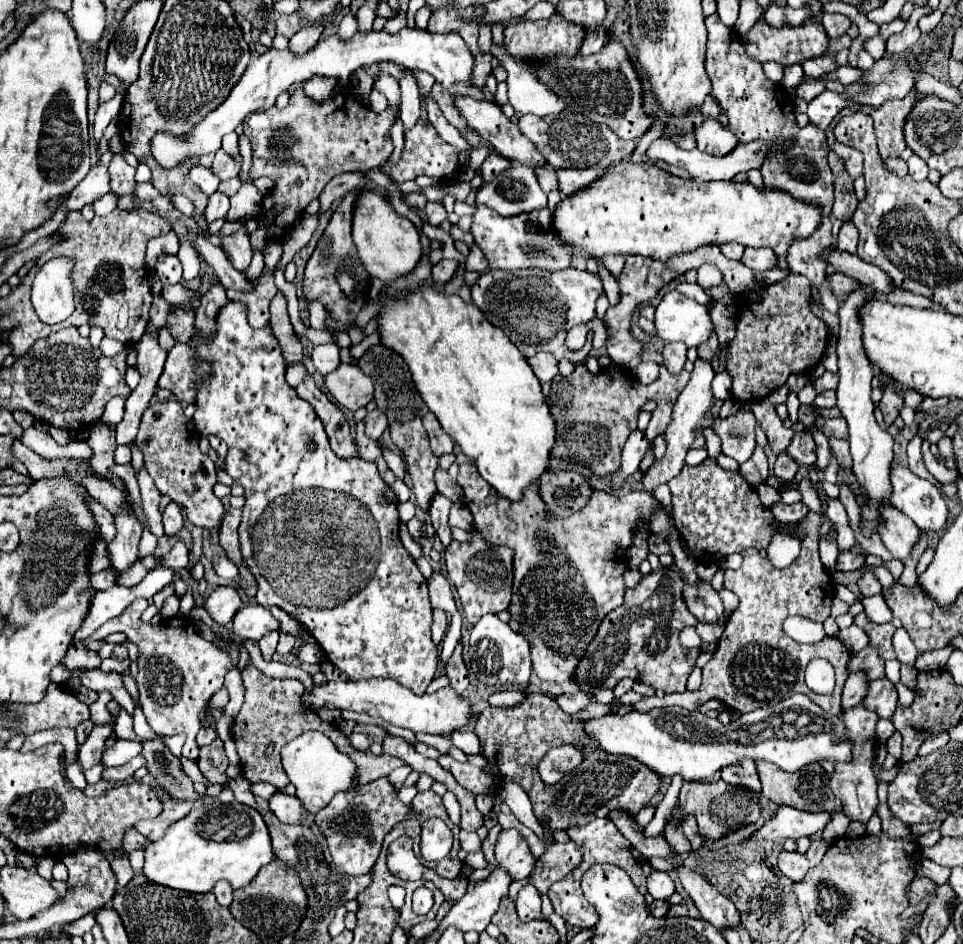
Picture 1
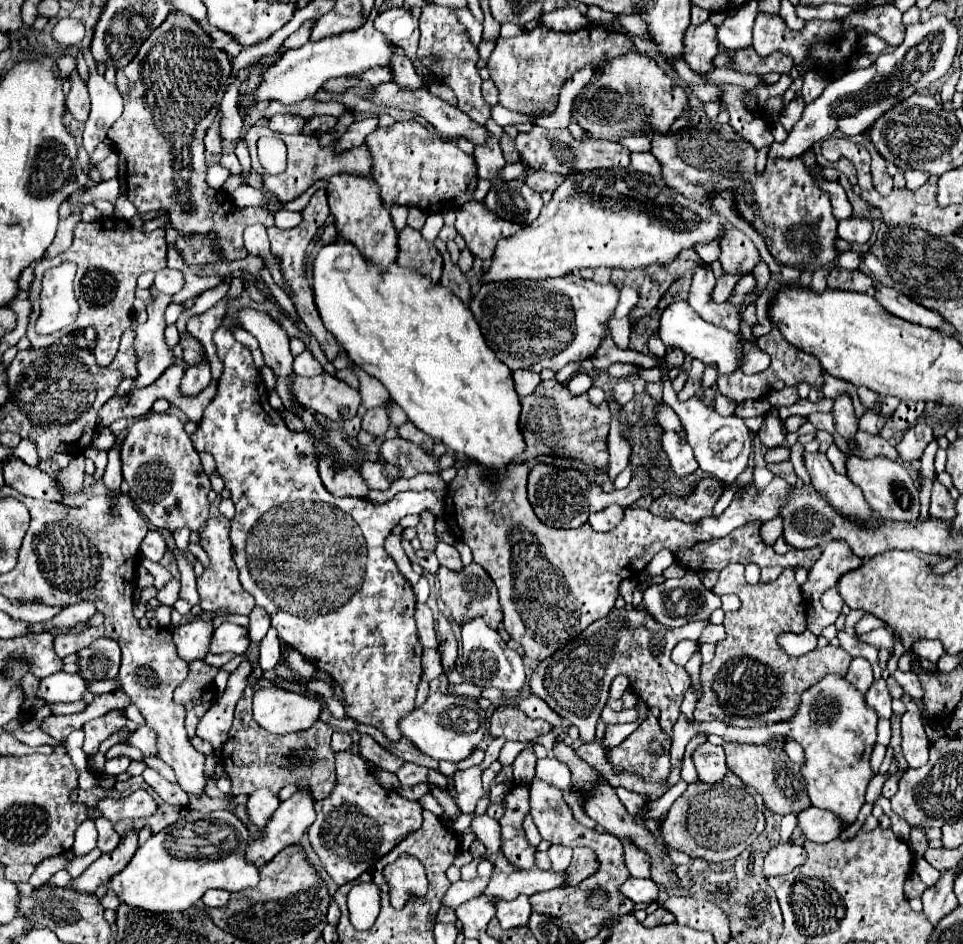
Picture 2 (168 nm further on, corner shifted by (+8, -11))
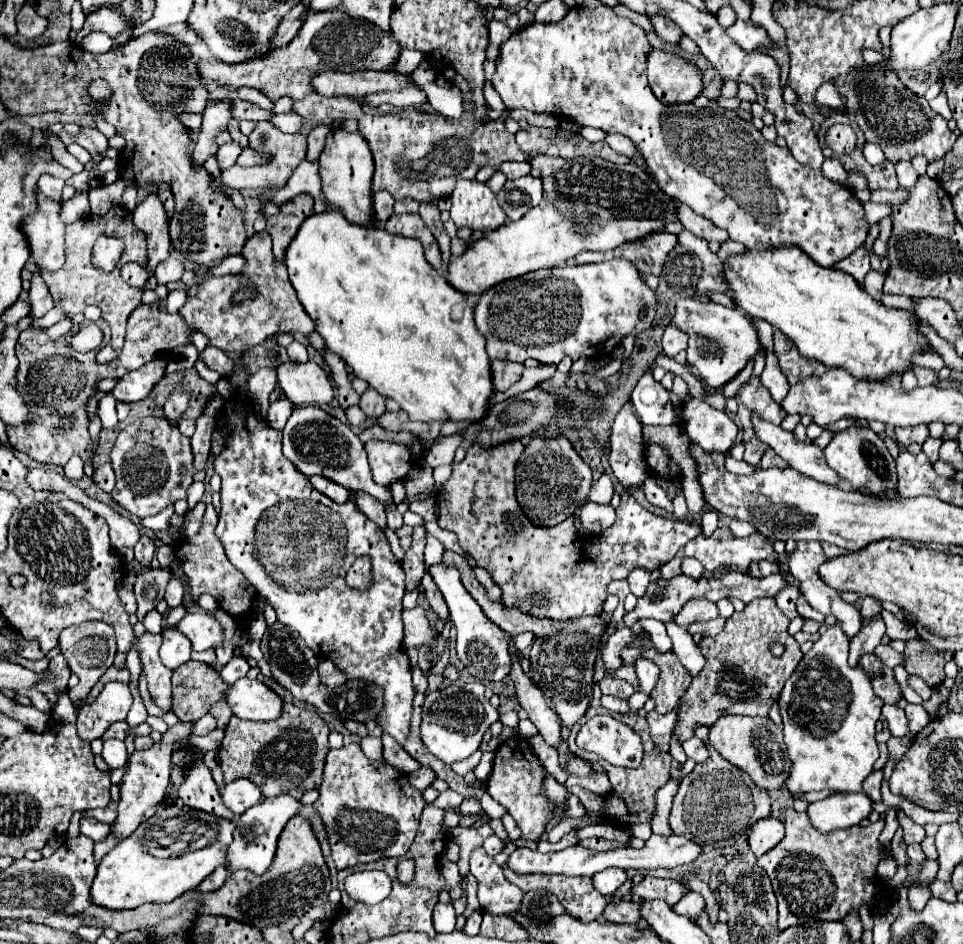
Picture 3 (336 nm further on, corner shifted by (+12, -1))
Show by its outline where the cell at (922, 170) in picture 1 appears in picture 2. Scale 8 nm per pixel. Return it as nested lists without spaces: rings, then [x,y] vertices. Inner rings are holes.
[[[904,171],[904,177],[906,177],[908,189],[918,189],[928,181],[928,175],[922,173],[922,171]]]

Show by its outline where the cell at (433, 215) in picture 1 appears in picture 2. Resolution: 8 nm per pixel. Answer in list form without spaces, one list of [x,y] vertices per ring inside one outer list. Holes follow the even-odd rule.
[[[412,207],[412,209],[410,209],[410,215],[408,215],[408,225],[410,225],[412,229],[420,231],[420,229],[424,227],[424,221],[426,221],[426,217],[428,217],[428,213],[424,213],[424,211],[420,211],[420,209]]]

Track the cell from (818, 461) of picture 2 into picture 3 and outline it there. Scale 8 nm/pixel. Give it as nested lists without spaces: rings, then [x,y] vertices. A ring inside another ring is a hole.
[[[752,413],[750,417],[756,439],[774,449],[774,453],[780,455],[792,469],[798,469],[800,473],[822,483],[840,483],[840,475],[826,465],[820,447],[816,447],[814,443],[798,441],[792,431],[784,431],[780,425],[772,425],[760,419],[756,413]]]

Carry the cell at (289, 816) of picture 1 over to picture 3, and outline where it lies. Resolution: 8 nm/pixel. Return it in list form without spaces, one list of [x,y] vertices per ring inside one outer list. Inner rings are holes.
[[[236,779],[232,783],[226,783],[224,787],[220,787],[220,795],[222,795],[224,805],[232,813],[236,813],[236,817],[262,799],[260,789],[248,779]]]

